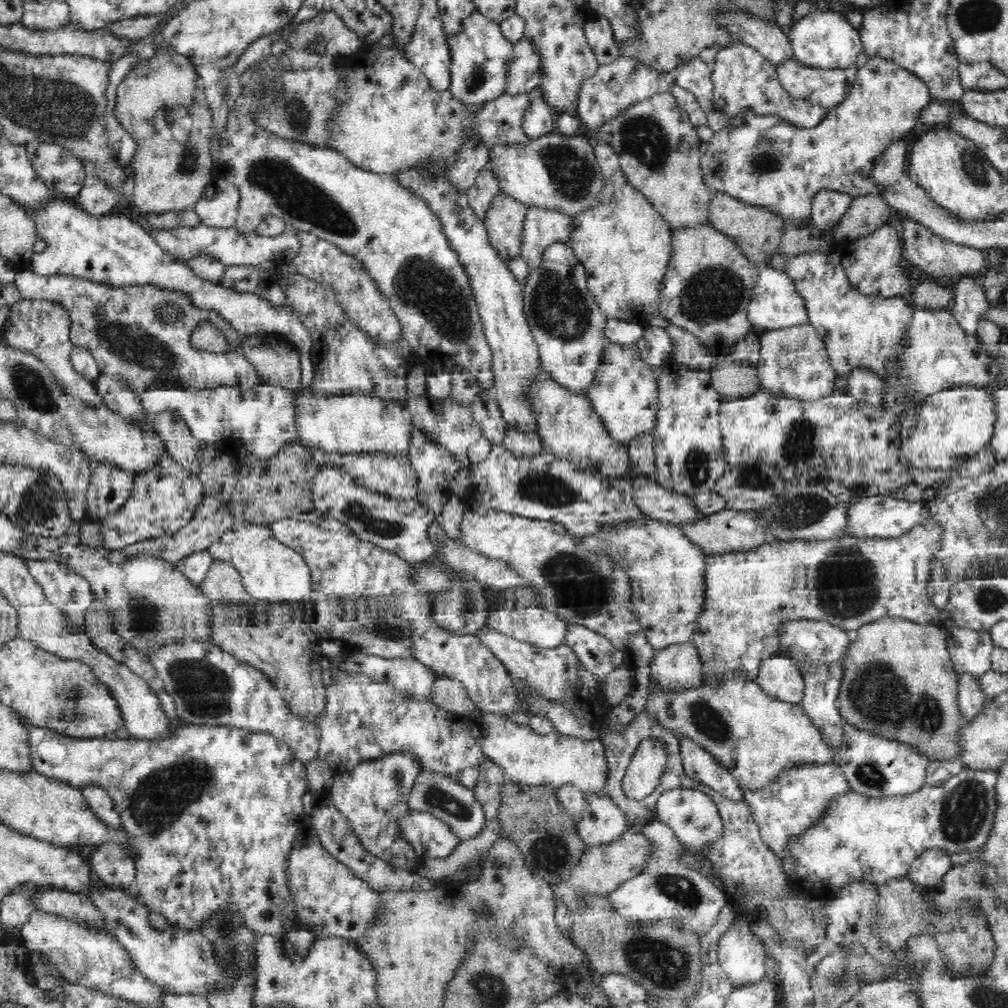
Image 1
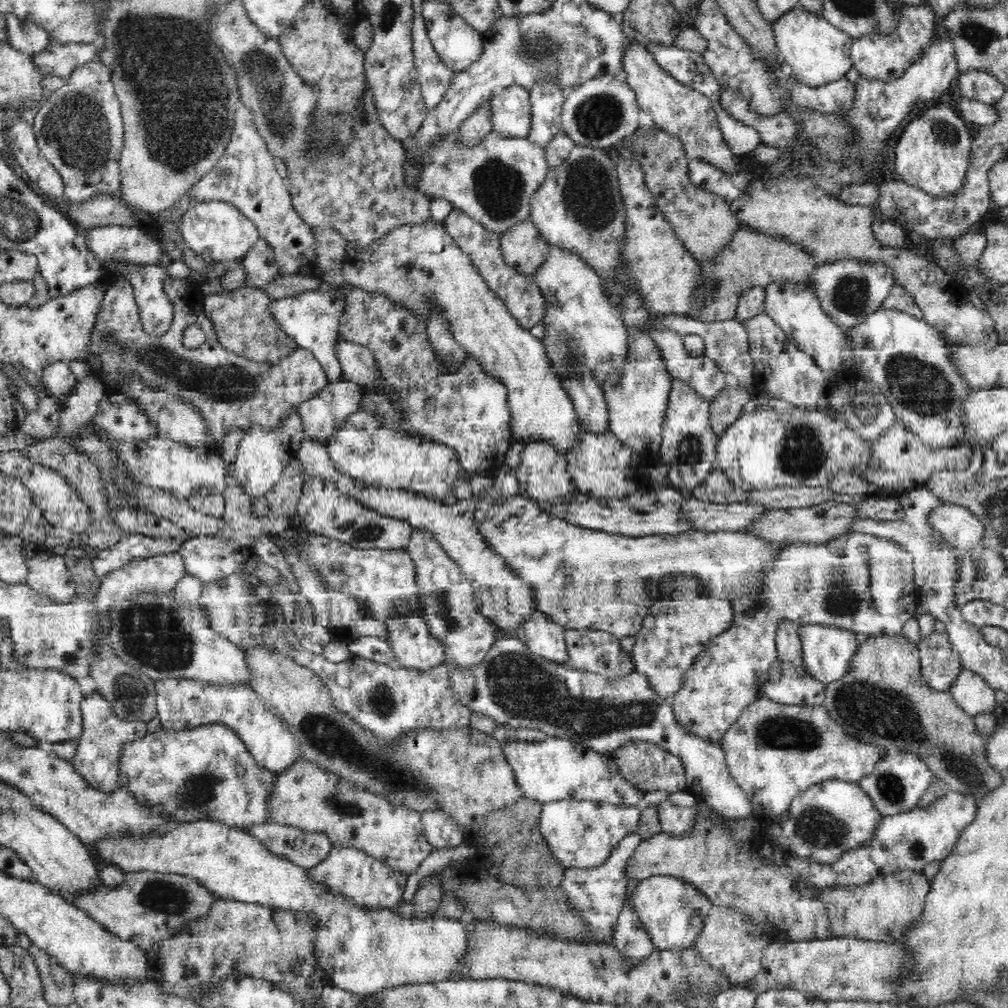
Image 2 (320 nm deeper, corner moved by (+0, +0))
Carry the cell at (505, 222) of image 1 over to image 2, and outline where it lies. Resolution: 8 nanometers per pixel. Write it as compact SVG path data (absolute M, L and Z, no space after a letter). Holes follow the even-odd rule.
M528 219L516 222L499 238L499 247L503 259L519 273L532 275L541 266L547 253L547 242L540 231Z

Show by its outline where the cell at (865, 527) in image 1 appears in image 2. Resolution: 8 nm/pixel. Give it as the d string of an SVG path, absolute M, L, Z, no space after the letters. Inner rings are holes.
M944 503L927 514L927 523L954 547L966 552L981 548L983 527L974 514L963 506Z

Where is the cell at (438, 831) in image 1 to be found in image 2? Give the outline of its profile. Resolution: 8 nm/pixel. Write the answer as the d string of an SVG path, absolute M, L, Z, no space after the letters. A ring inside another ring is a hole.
M304 759L277 774L270 809L270 823L298 825L308 832L326 833L332 845L360 848L379 862L407 874L418 870L424 858L435 850L424 832L418 809L392 803L386 796L366 791L356 782Z

